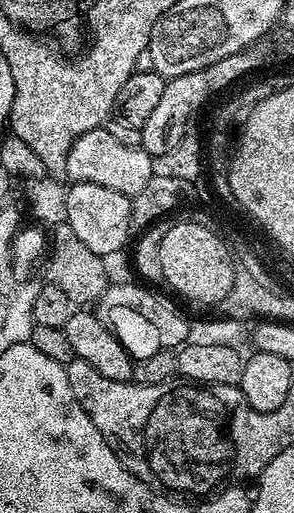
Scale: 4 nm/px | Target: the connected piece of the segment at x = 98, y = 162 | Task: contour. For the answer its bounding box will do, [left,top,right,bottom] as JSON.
[66,126,153,197]

